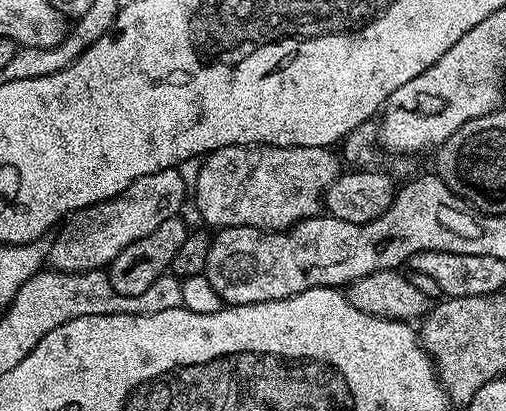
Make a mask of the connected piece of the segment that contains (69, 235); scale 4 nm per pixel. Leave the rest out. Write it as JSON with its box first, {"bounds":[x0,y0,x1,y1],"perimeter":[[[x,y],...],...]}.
{"bounds":[47,167,184,273],"perimeter":[[[175,167],[146,174],[146,178],[130,182],[122,194],[71,213],[70,218],[59,225],[56,241],[51,241],[47,263],[55,271],[64,273],[89,272],[111,264],[122,250],[126,250],[126,246],[138,242],[138,238],[146,238],[146,234],[162,226],[166,218],[181,215],[184,176],[180,171],[179,167]]]}

